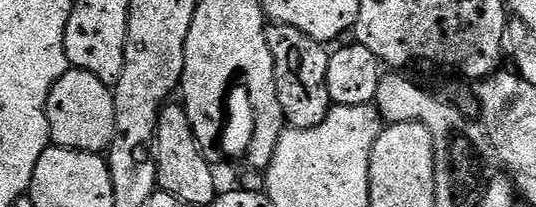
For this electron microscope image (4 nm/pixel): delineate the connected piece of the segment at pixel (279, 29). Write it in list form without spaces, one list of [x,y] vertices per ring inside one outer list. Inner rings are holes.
[[[272,23],[267,30],[267,41],[275,63],[277,94],[284,121],[293,128],[317,126],[333,106],[327,85],[331,52],[313,38],[301,34],[301,30],[285,24]]]

